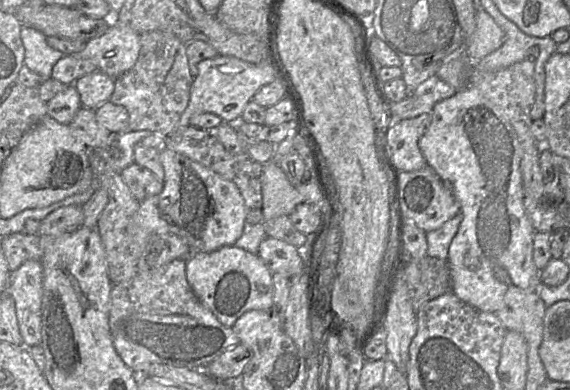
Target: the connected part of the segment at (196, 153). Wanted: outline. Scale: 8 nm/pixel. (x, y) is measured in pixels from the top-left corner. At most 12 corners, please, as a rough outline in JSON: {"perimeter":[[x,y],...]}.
{"perimeter":[[216,136],[164,138],[182,154],[233,182],[245,222],[262,215],[262,164],[228,152]]}

